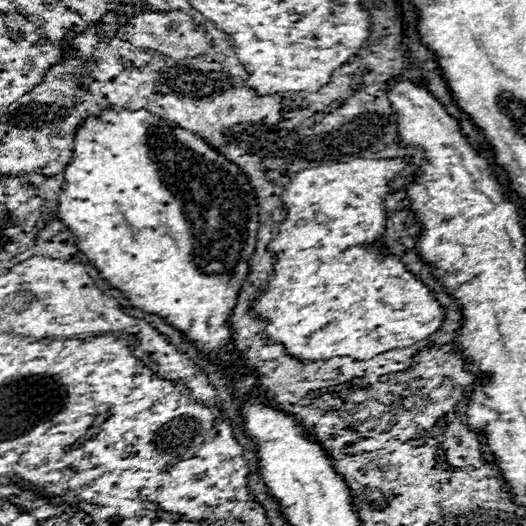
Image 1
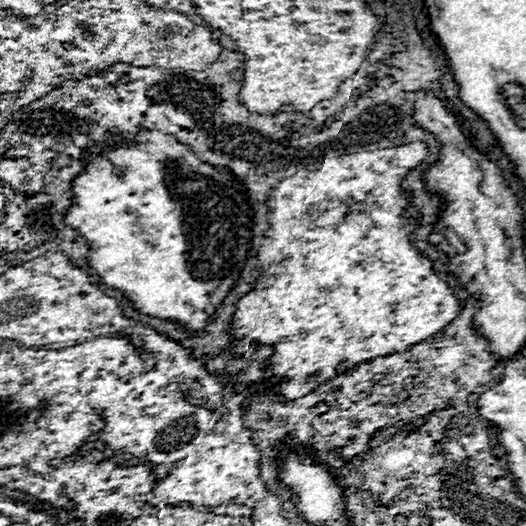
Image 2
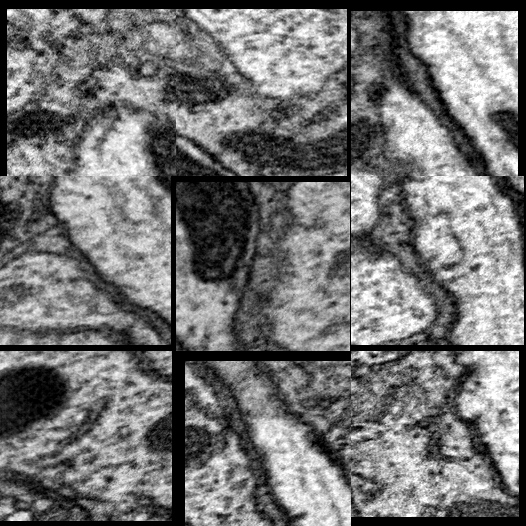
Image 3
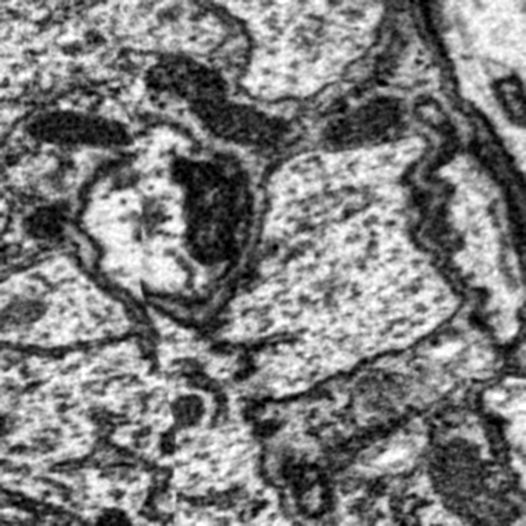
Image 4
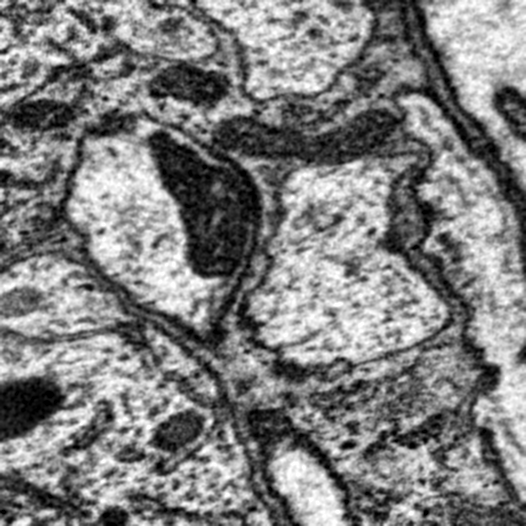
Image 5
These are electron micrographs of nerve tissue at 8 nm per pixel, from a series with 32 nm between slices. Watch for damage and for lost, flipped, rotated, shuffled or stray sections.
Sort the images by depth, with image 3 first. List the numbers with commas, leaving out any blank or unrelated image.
3, 1, 5, 2, 4

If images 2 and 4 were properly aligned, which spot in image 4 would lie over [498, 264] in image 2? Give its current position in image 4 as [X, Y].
[494, 260]

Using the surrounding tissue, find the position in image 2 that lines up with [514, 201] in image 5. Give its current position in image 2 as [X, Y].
[517, 194]

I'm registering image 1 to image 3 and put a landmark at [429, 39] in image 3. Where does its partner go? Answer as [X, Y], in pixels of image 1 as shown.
[438, 29]

